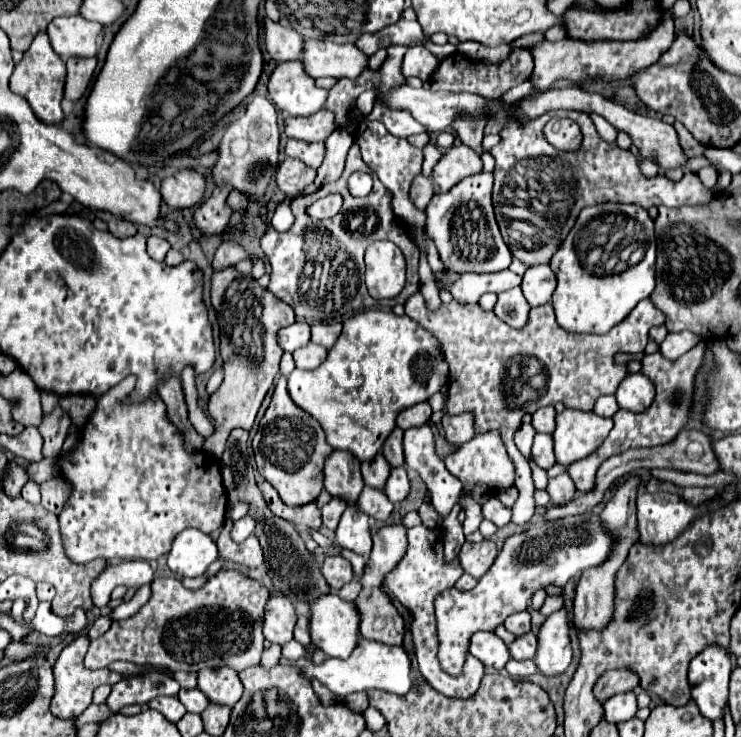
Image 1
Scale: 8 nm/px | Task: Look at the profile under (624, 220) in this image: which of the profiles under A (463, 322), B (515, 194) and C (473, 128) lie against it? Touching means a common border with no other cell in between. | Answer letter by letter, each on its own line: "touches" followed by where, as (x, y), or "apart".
A: touches (585, 332)
B: touches (575, 222)
C: apart

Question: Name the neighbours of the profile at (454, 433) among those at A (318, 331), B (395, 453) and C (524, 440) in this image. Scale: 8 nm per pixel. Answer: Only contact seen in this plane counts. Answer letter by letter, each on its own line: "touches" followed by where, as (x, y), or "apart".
A: apart
B: apart
C: apart

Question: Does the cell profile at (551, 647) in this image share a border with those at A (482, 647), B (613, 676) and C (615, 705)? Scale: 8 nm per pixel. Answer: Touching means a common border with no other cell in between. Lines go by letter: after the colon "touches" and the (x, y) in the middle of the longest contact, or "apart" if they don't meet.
A: apart
B: apart
C: apart

